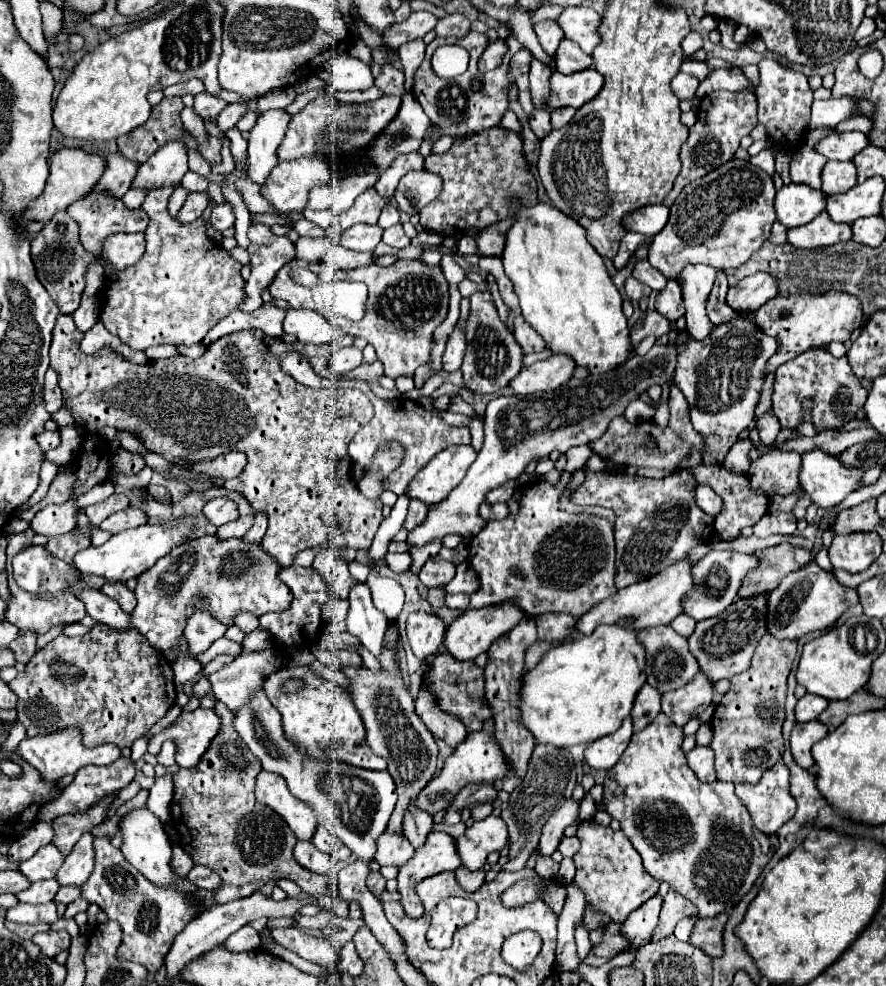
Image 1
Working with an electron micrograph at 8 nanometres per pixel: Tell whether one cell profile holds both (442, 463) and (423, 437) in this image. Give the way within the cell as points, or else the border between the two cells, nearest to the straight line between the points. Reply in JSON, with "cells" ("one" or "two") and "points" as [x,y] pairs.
{"cells":"two","points":[[404,495],[408,483],[437,454],[453,446],[472,445]]}

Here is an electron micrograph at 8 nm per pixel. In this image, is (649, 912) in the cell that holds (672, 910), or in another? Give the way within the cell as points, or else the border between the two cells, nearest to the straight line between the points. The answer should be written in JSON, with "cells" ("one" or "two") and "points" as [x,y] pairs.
{"cells":"two","points":[[651,941],[655,928],[659,923],[660,911],[662,908],[662,898]]}

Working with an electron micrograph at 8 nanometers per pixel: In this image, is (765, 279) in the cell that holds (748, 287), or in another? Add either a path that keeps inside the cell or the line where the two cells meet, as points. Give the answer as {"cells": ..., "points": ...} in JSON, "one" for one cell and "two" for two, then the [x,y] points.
{"cells":"one","points":[[757,282]]}

